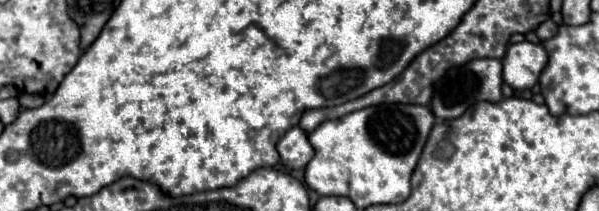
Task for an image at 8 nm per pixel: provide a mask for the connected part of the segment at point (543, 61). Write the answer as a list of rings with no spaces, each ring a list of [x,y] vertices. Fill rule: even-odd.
[[[519,42],[509,46],[503,58],[503,80],[517,90],[533,88],[547,66],[547,52],[541,44]]]

